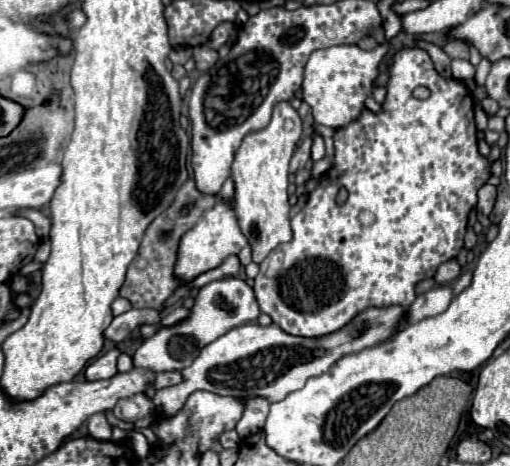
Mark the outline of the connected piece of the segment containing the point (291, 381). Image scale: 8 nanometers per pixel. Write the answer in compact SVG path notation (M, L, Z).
M392 306L392 308L368 308L368 312L360 312L352 324L346 324L340 332L332 332L328 336L308 340L300 336L290 336L276 324L262 328L260 324L242 324L208 346L202 348L198 358L184 368L184 384L164 388L156 392L154 404L156 412L164 418L176 416L188 396L196 390L214 392L218 396L242 396L248 400L248 408L244 408L244 414L240 422L236 424L236 432L240 438L256 434L268 416L268 406L276 400L282 400L288 392L300 390L308 378L320 376L328 372L328 368L346 354L360 352L372 344L378 344L380 340L386 340L392 332L396 332L400 318L404 316L404 308Z

